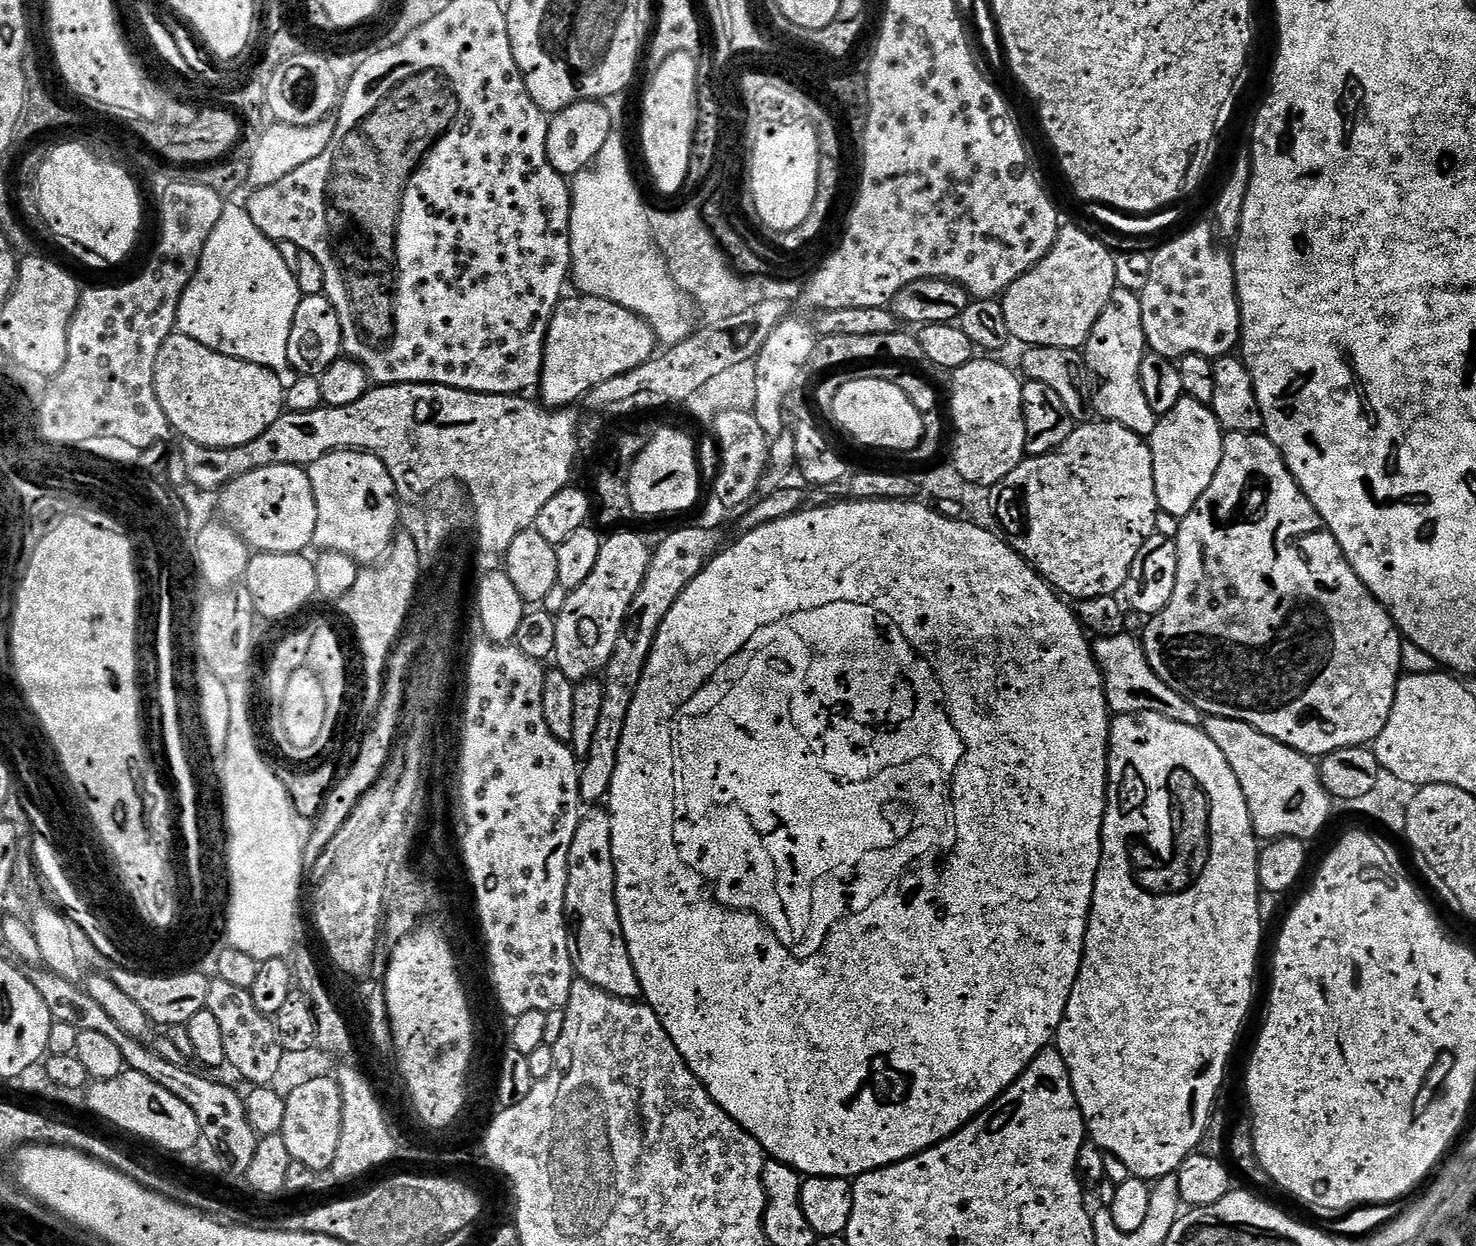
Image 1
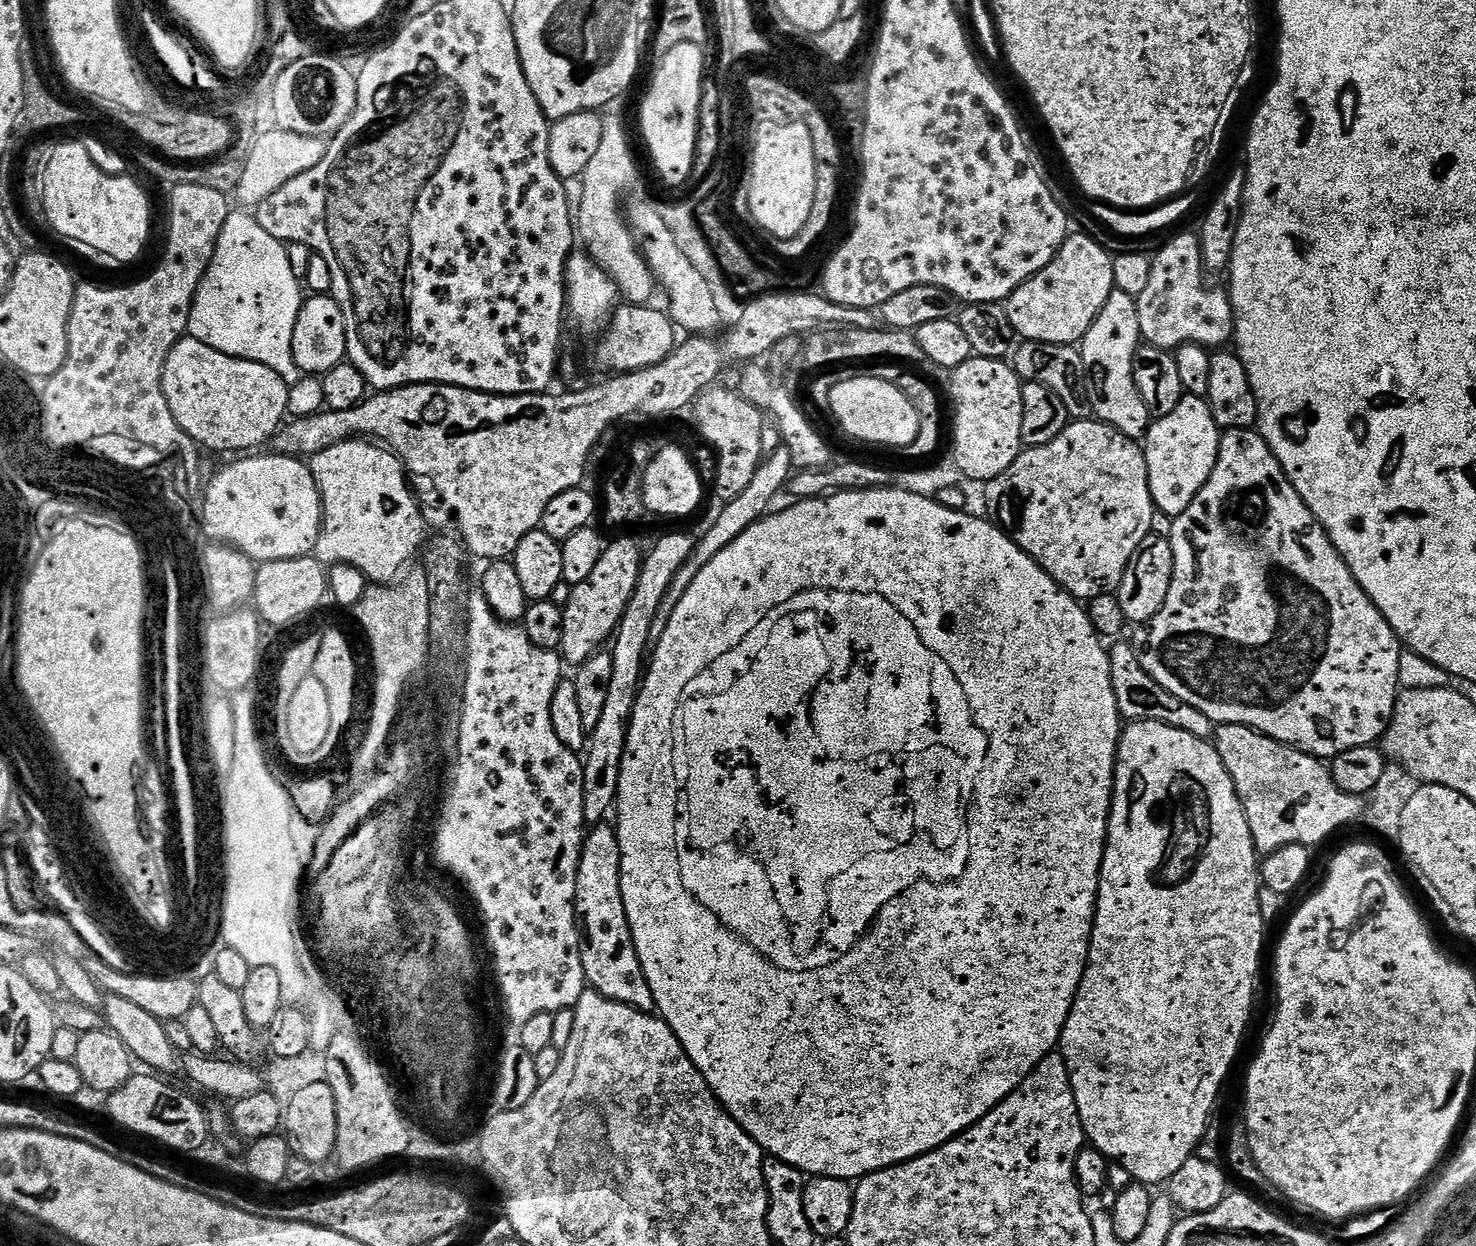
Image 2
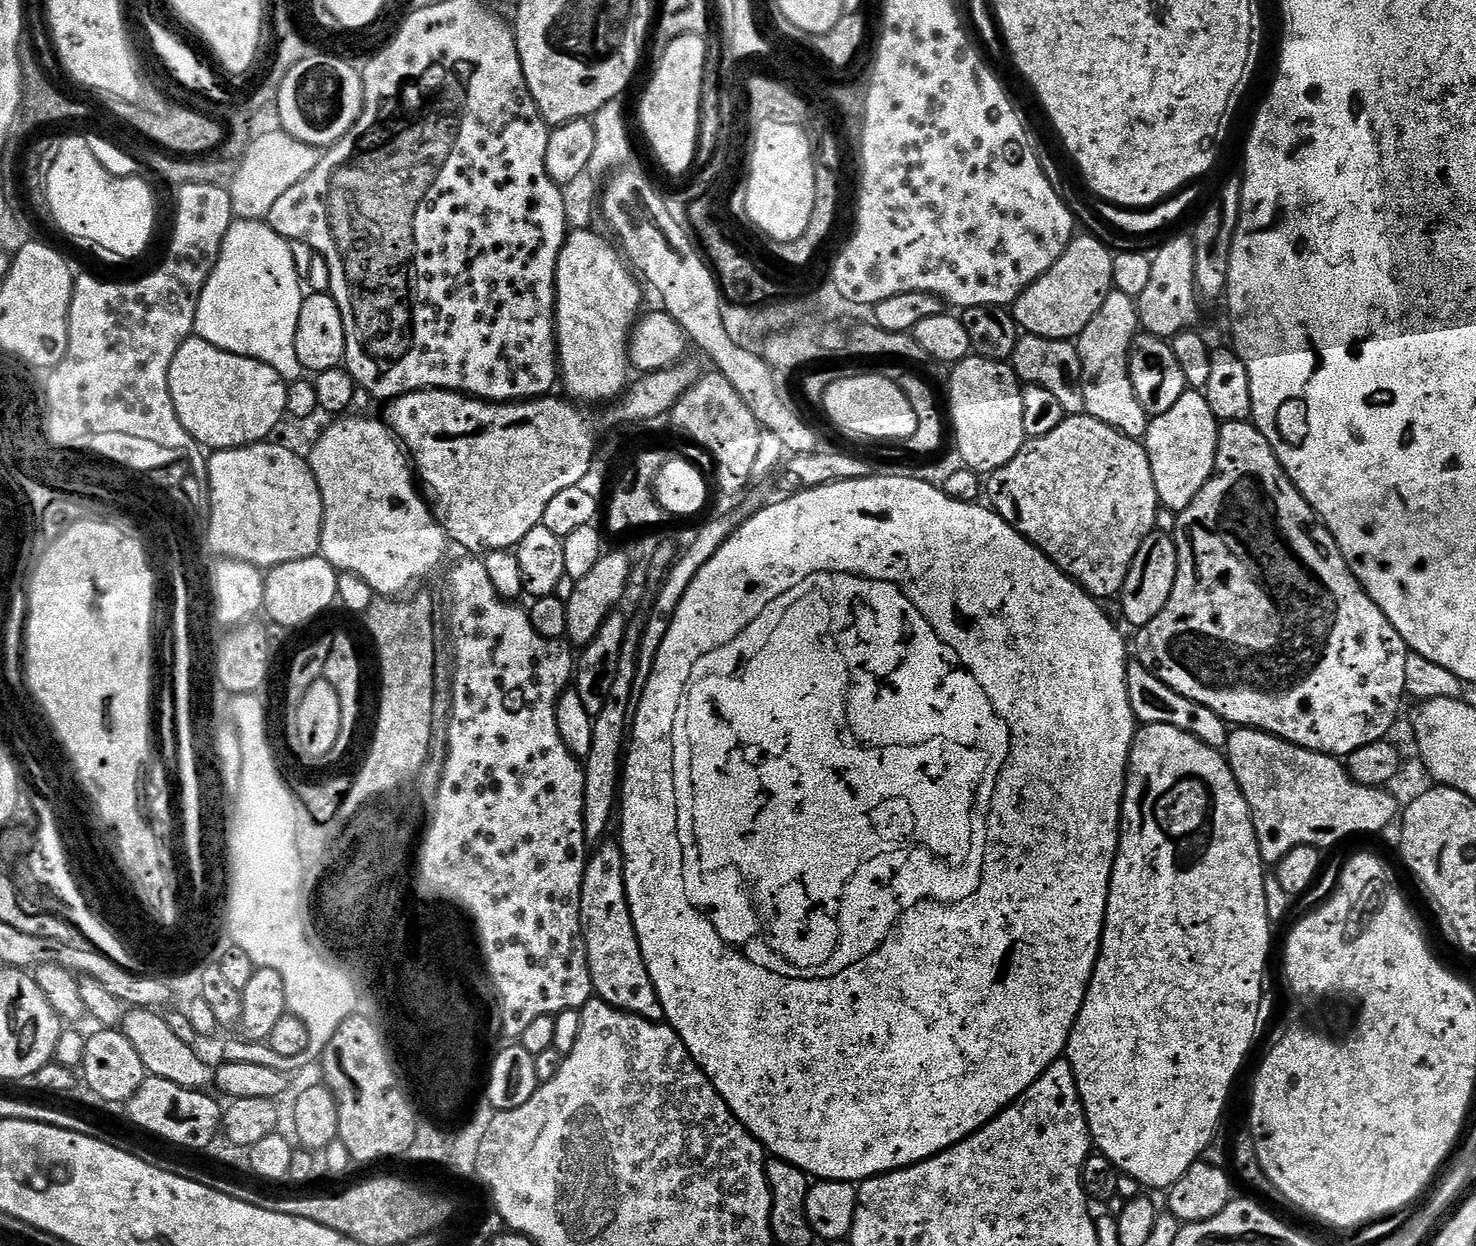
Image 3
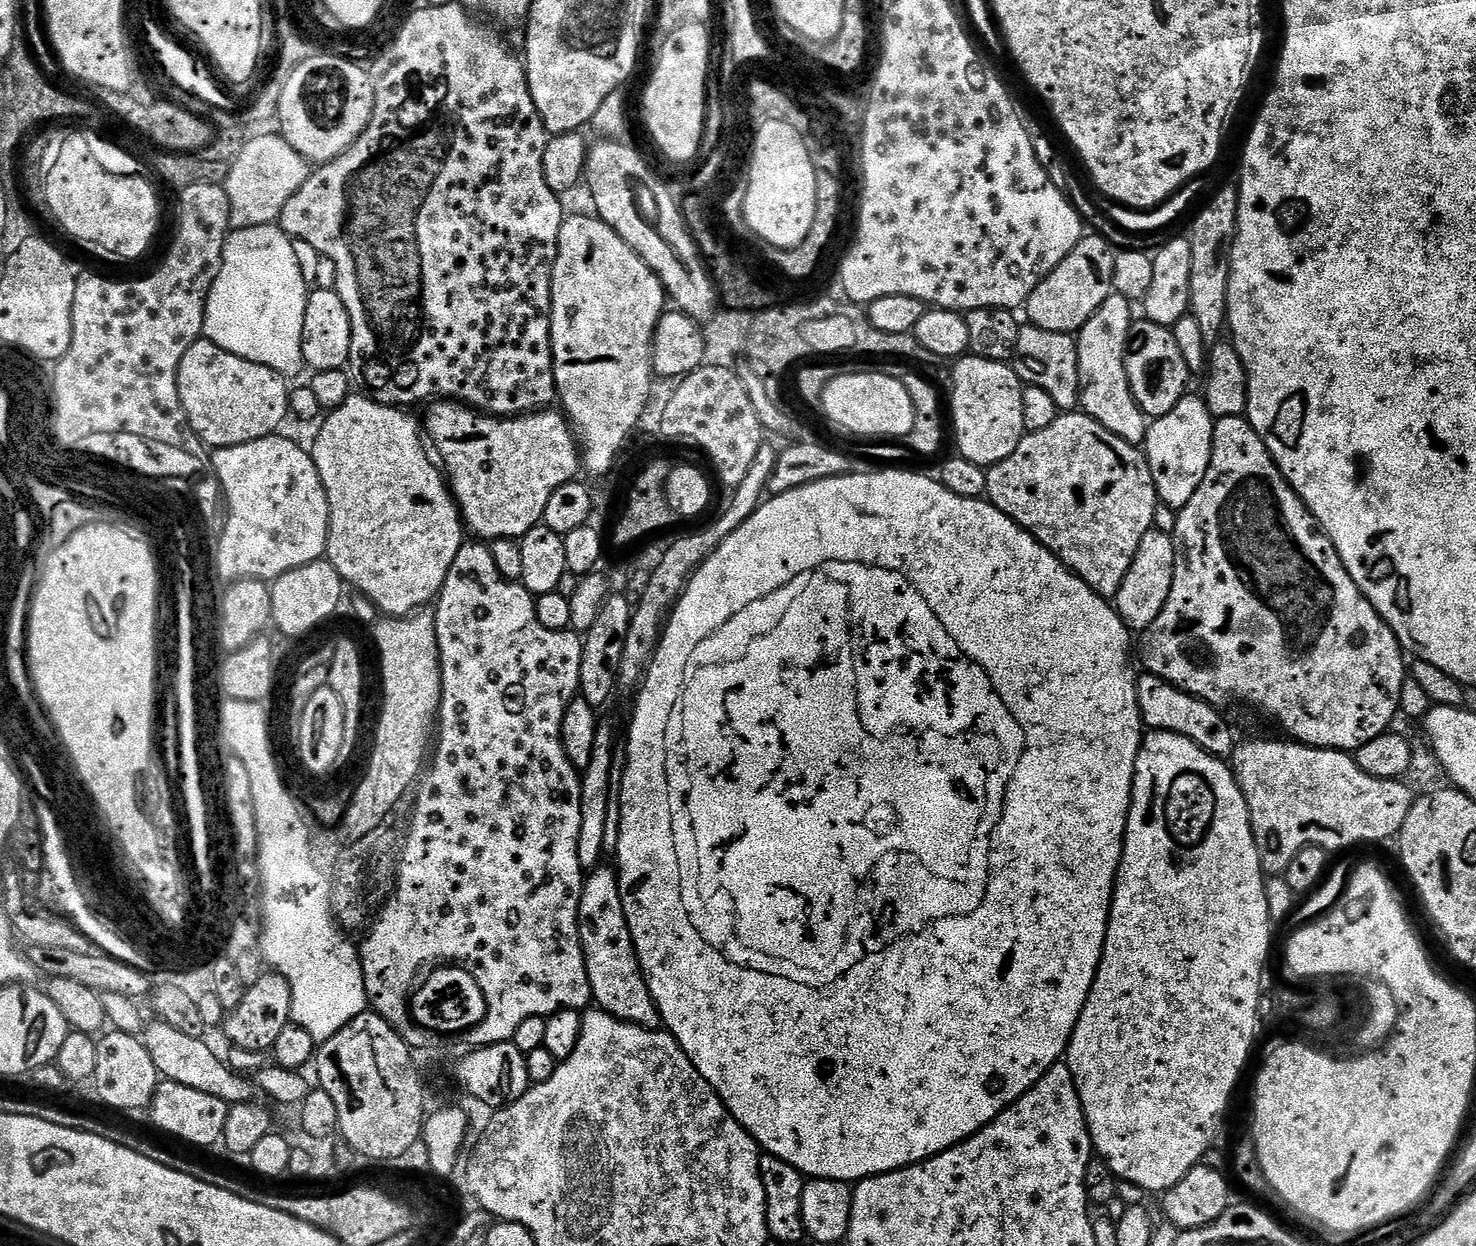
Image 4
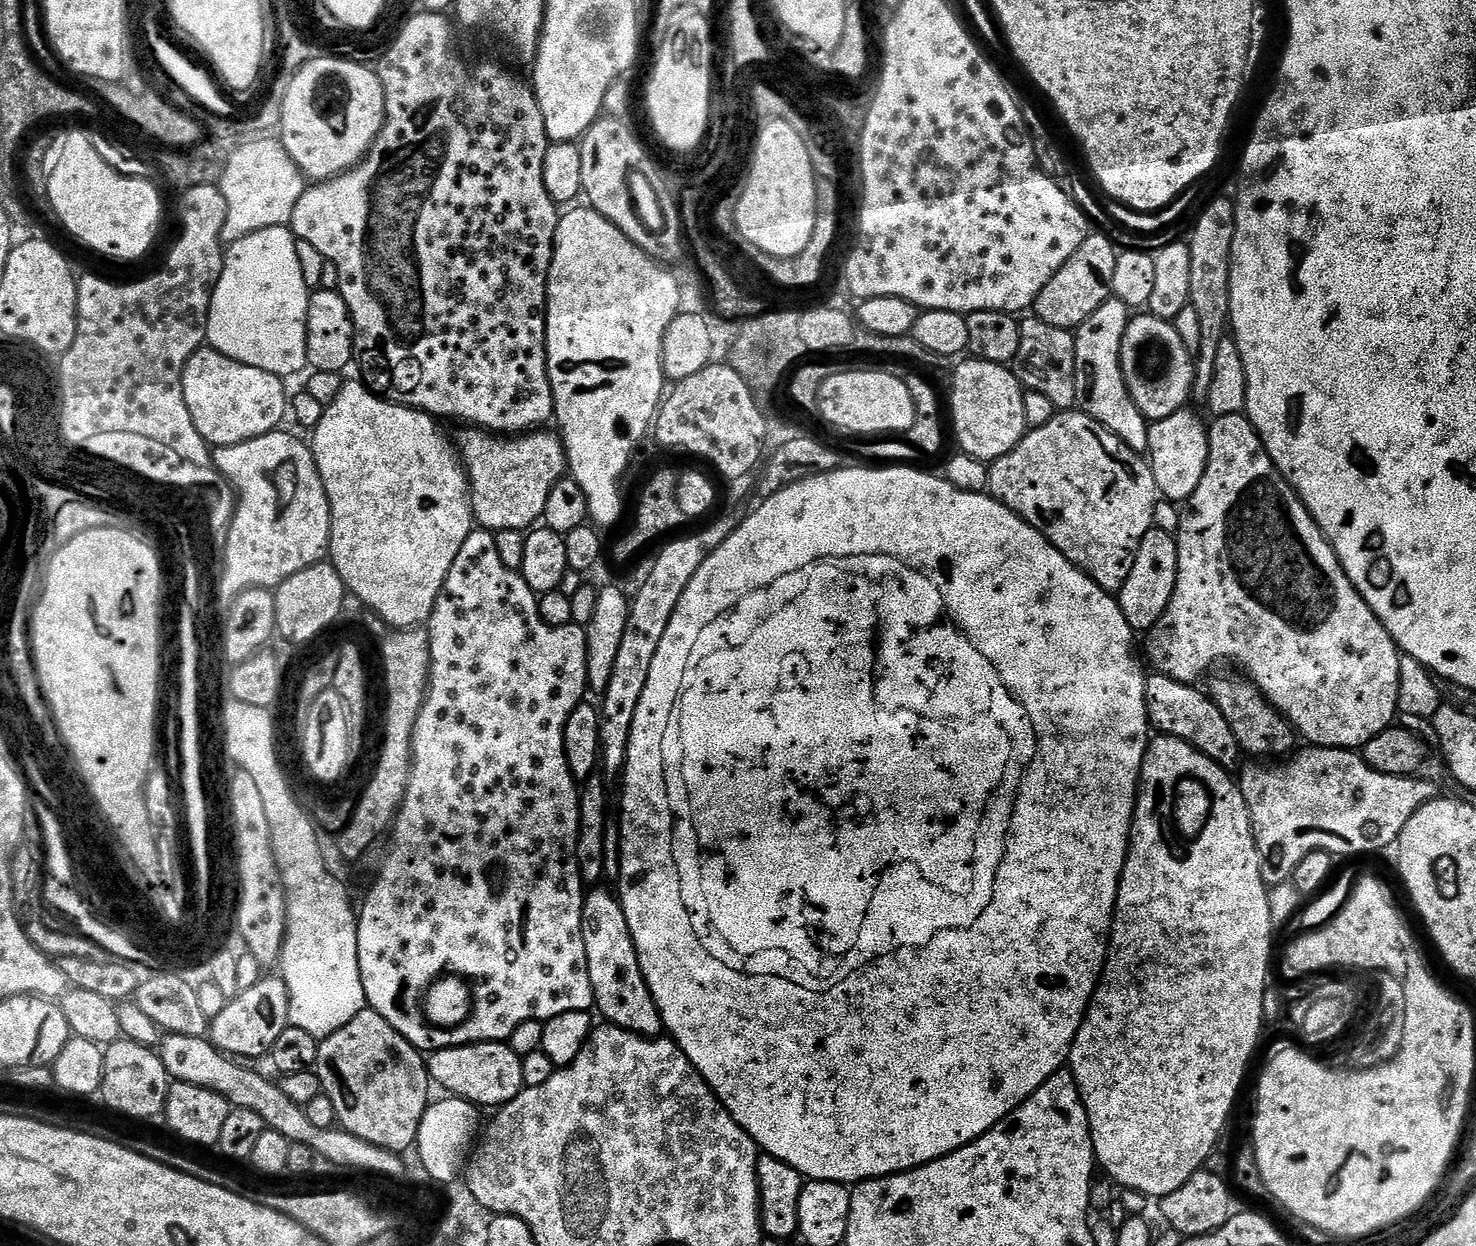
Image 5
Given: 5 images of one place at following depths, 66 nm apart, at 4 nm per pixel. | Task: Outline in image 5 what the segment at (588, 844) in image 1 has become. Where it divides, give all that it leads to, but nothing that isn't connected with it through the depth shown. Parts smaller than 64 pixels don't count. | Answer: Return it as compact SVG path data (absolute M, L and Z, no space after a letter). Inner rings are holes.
M596 886L584 897L582 906L582 942L586 942L586 966L590 970L590 986L594 990L595 1011L600 1011L607 1023L625 1028L639 1036L656 1038L665 1031L664 1019L648 989L642 966L626 926L626 914L619 899L604 886Z

